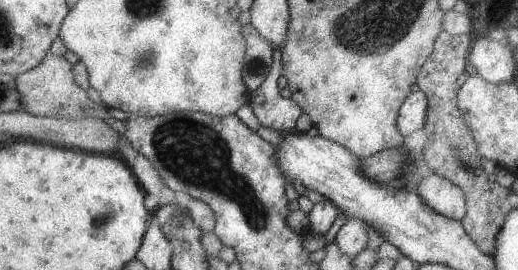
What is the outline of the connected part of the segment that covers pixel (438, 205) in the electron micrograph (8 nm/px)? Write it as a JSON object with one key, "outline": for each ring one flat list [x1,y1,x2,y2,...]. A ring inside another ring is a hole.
{"outline":[[431,173,421,179,417,191,420,199,442,216,460,221,466,213,466,195,449,179]]}

